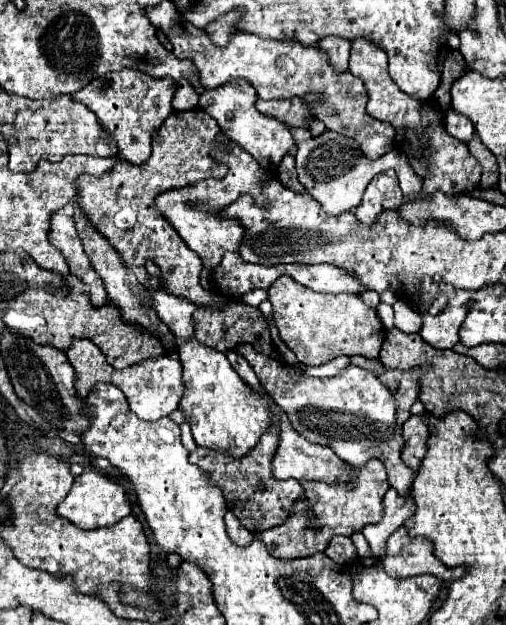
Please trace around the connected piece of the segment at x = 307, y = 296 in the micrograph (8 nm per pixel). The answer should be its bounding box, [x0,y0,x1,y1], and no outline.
[268,277,386,365]

